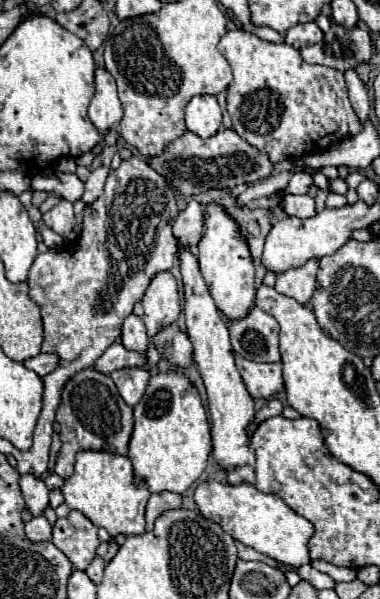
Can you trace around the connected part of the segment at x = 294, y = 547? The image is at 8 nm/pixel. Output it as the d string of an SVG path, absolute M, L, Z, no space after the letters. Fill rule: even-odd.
M204 481L194 491L194 501L206 519L222 525L236 541L276 559L278 563L288 563L300 567L310 563L308 539L314 527L308 519L292 511L278 495L260 493L254 485L230 485L218 481Z

